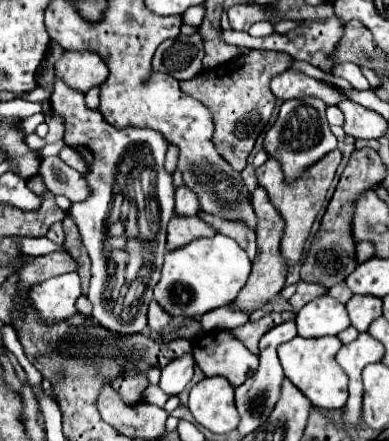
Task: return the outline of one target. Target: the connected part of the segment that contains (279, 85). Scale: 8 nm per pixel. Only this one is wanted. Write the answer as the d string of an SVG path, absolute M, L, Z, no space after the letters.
M284 71L276 75L270 81L270 89L282 101L300 97L318 97L328 105L338 105L344 99L344 95L332 89L332 85L324 85L322 81L312 79L300 71Z

